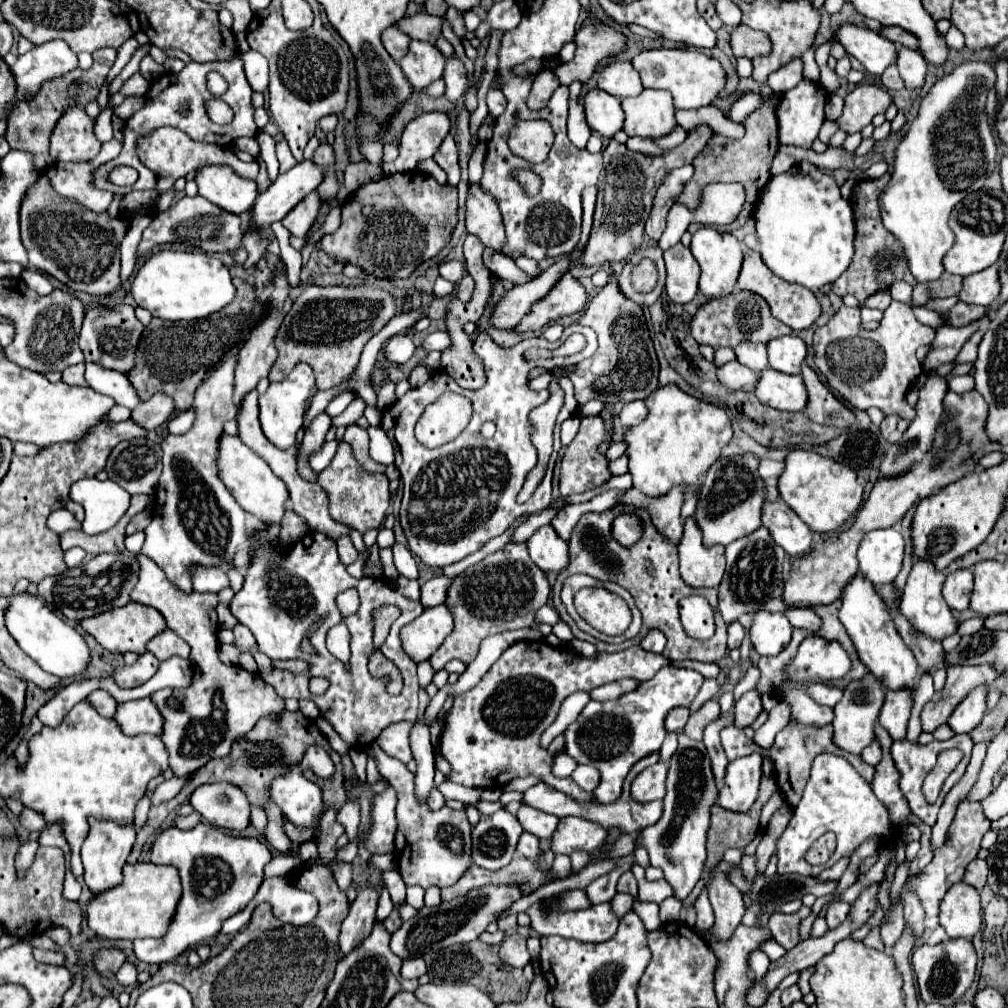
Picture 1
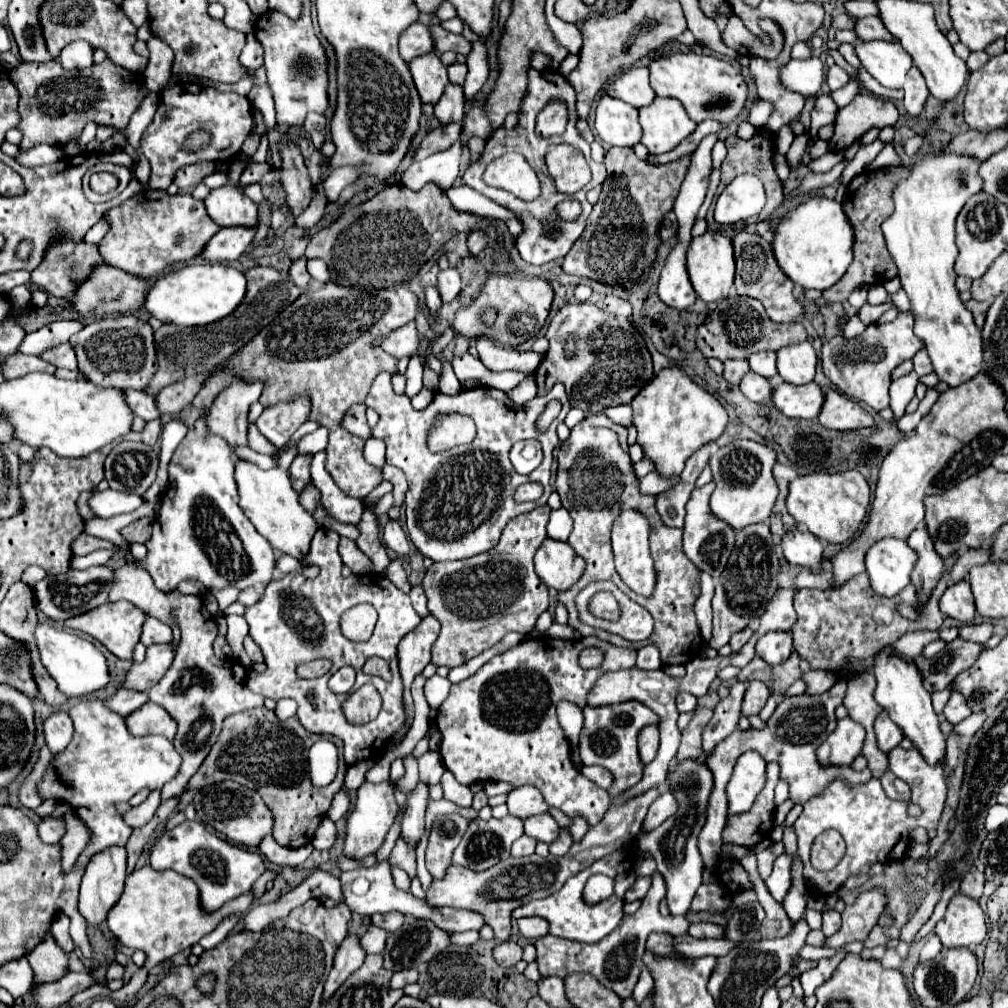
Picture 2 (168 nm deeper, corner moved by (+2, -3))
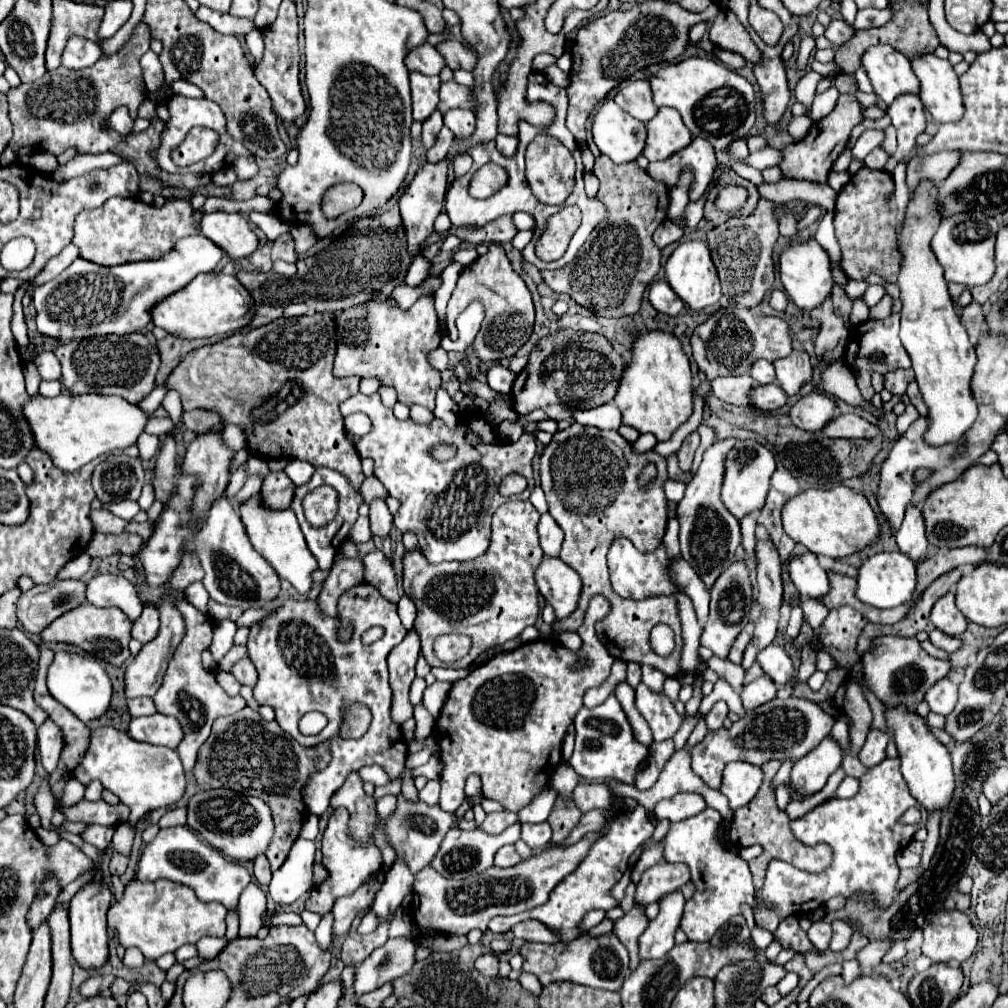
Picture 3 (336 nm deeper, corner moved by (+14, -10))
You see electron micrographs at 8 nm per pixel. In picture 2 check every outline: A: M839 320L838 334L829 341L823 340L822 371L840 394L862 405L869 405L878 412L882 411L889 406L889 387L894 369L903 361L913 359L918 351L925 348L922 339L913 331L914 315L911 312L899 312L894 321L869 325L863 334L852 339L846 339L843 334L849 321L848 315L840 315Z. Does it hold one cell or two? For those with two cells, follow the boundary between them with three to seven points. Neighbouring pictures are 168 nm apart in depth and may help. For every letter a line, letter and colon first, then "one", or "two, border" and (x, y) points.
A: one

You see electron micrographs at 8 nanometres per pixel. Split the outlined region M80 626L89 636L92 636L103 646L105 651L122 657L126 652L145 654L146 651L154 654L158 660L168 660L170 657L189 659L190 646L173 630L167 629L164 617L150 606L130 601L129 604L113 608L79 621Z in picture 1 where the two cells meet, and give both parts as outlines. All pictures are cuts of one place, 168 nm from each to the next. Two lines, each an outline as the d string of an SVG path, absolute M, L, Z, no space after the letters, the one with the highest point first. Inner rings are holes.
M132 601L108 612L80 620L79 624L89 636L95 638L103 646L105 651L116 654L118 657L122 657L126 652L145 654L147 642L167 629L166 621L158 610Z
M169 629L152 637L145 648L146 651L154 654L160 661L168 660L170 657L189 659L190 654L190 646L188 646L187 642Z

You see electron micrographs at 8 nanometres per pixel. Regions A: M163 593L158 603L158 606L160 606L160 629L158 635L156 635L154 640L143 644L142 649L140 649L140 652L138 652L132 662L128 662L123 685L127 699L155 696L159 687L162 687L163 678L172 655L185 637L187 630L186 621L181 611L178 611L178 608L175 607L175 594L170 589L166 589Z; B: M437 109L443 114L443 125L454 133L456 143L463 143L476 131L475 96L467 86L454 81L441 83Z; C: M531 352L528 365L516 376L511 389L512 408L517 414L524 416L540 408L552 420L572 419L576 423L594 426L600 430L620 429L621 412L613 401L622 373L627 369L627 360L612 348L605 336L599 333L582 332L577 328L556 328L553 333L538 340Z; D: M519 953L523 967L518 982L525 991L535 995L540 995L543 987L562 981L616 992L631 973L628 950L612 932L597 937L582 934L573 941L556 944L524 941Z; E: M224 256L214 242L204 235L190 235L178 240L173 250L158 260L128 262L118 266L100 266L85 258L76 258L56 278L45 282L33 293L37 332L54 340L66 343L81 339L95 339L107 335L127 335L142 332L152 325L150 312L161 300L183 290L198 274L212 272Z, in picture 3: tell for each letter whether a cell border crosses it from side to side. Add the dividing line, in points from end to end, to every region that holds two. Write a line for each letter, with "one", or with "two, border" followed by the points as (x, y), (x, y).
A: one
B: two, border (472, 111), (452, 108), (443, 115)
C: two, border (612, 401), (607, 401), (602, 405), (592, 408), (578, 409), (572, 415), (572, 418)
D: two, border (522, 971), (533, 973), (542, 987)
E: one

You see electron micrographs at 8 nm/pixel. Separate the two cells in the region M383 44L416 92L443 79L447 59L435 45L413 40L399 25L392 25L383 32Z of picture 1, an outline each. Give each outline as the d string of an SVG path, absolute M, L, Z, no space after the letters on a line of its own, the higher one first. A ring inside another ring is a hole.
M392 25L383 32L384 47L396 63L400 63L400 60L407 56L412 39L403 29L399 28L399 25Z
M412 39L409 52L400 60L399 66L413 89L420 92L443 79L446 61L435 45Z

